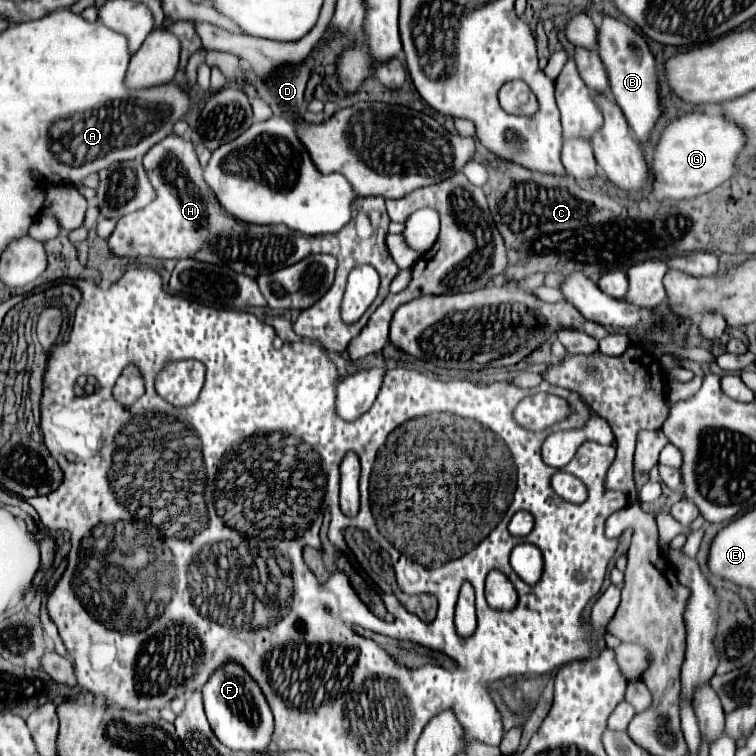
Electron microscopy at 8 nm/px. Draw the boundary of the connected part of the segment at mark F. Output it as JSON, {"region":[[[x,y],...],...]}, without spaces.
{"region":[[[227,664],[217,670],[203,688],[203,702],[209,724],[221,744],[231,750],[247,752],[265,752],[269,748],[273,734],[273,714],[263,692],[251,680],[251,676],[241,670],[241,666]]]}

